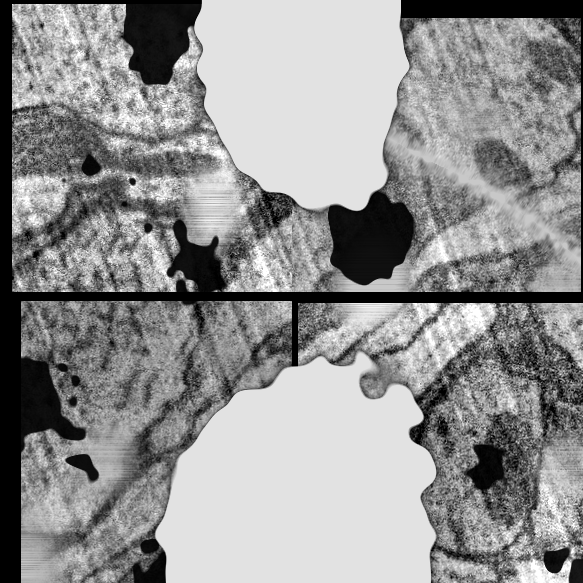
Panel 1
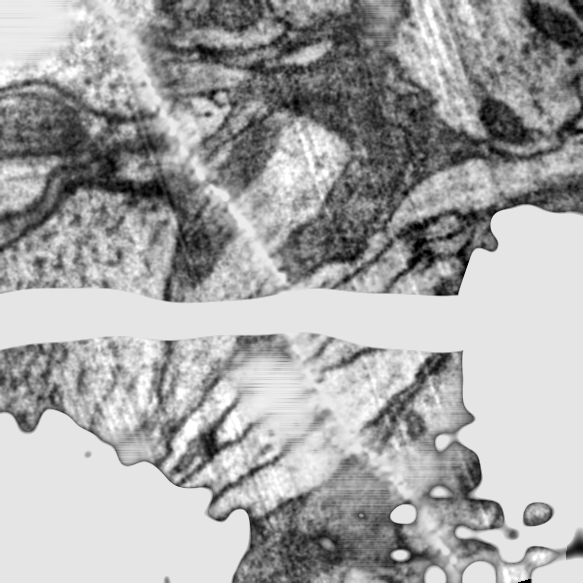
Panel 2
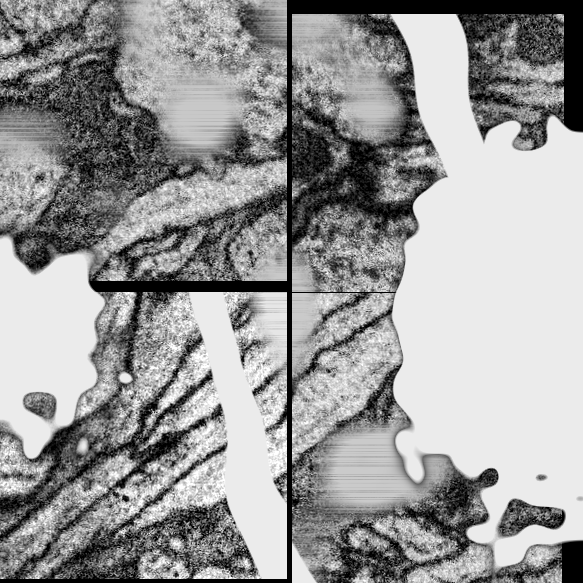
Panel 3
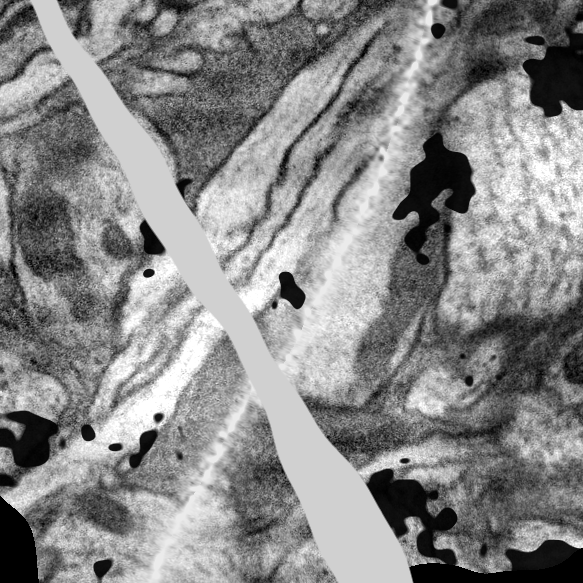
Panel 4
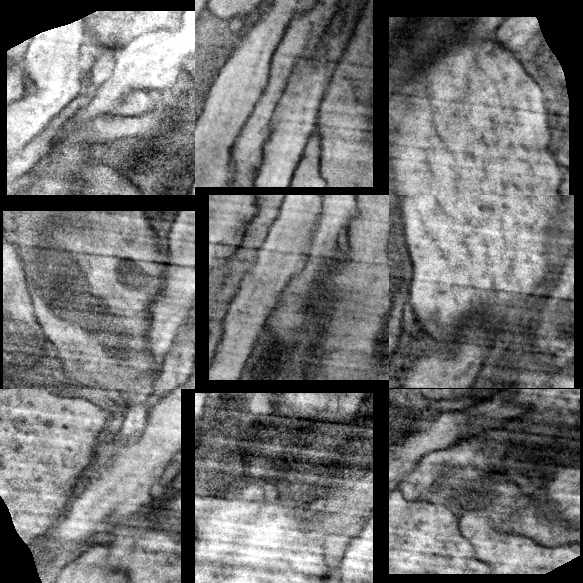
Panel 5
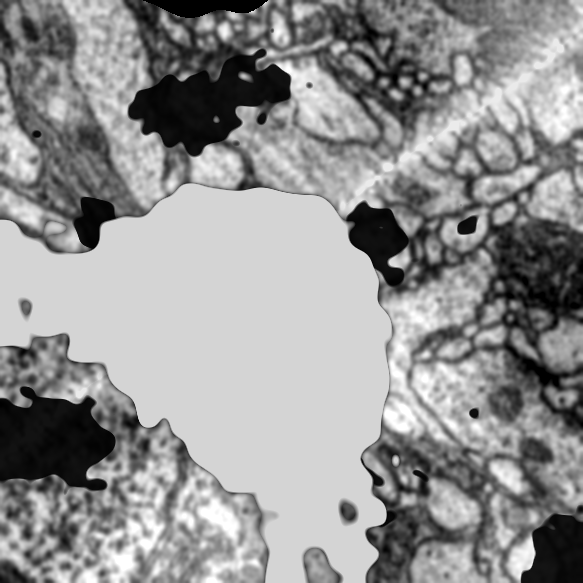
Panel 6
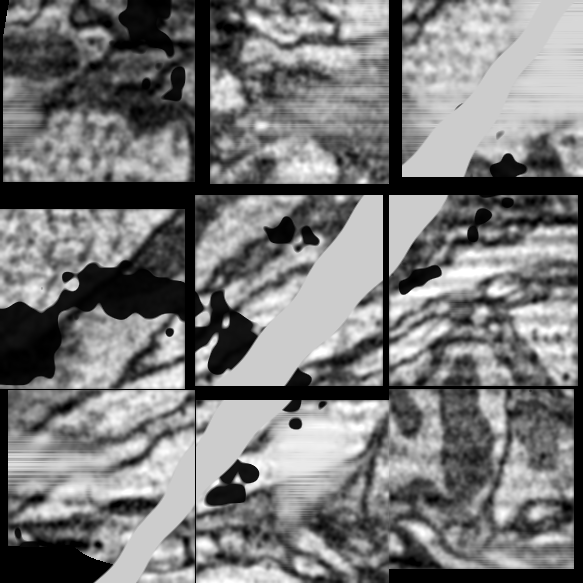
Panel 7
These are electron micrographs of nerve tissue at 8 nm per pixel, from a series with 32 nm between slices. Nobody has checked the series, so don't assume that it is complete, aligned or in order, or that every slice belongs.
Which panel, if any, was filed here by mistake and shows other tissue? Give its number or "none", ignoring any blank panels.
6

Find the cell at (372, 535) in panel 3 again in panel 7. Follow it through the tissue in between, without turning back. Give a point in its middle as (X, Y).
(307, 567)

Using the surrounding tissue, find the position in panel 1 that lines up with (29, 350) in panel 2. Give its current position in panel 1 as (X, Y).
(55, 325)

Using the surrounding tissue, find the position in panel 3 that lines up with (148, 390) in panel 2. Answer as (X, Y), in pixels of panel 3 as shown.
(119, 361)

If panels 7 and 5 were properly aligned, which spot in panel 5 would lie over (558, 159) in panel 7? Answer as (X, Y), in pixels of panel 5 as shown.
(174, 540)

